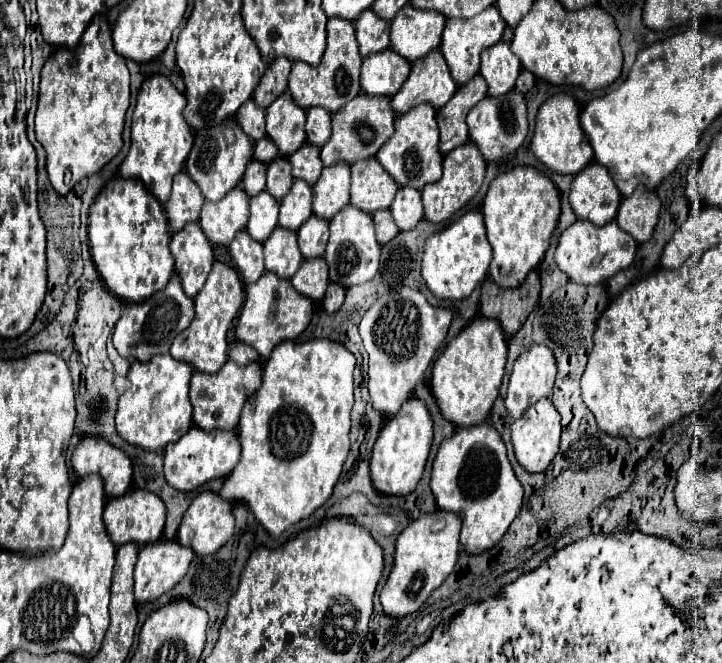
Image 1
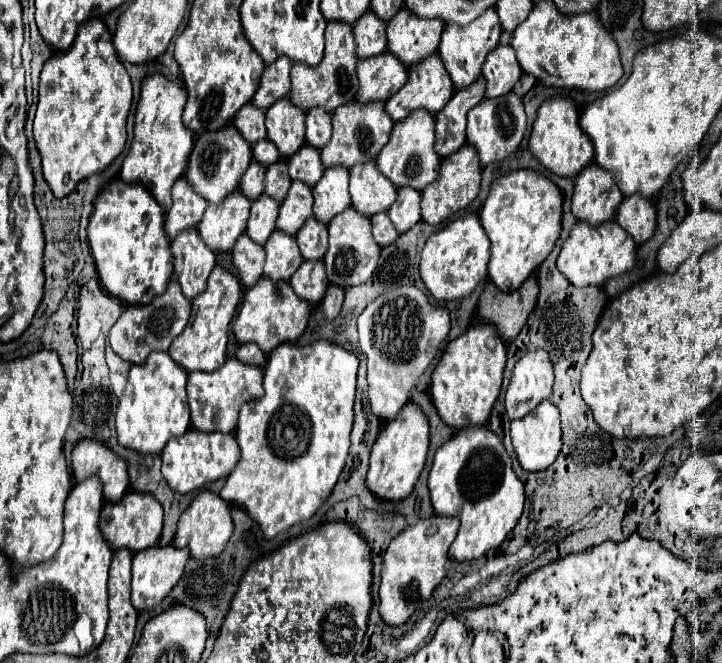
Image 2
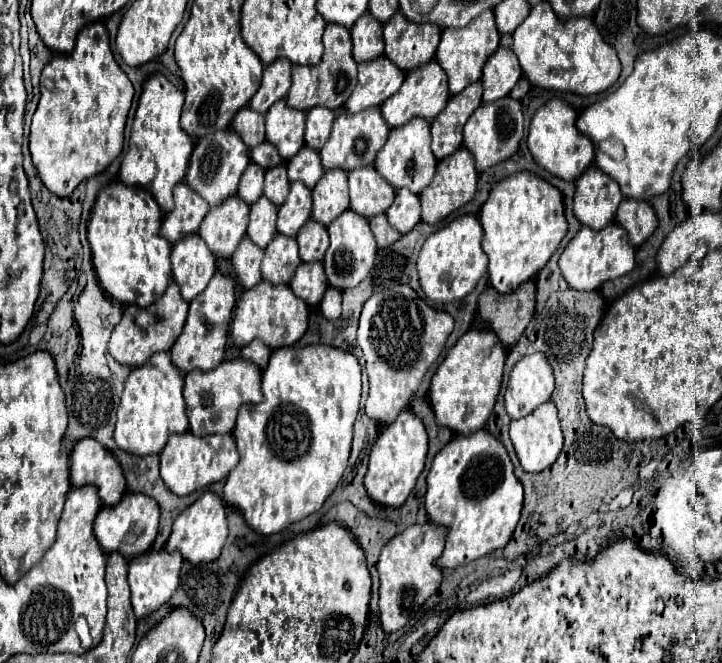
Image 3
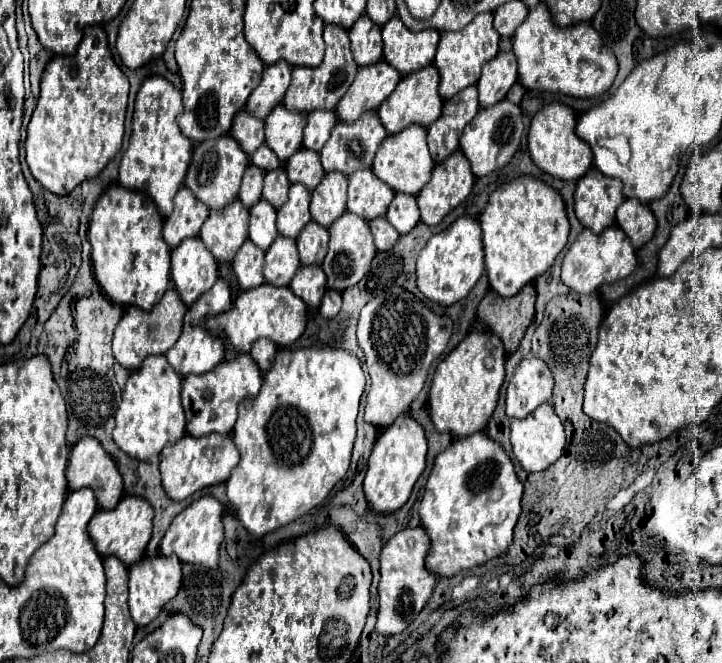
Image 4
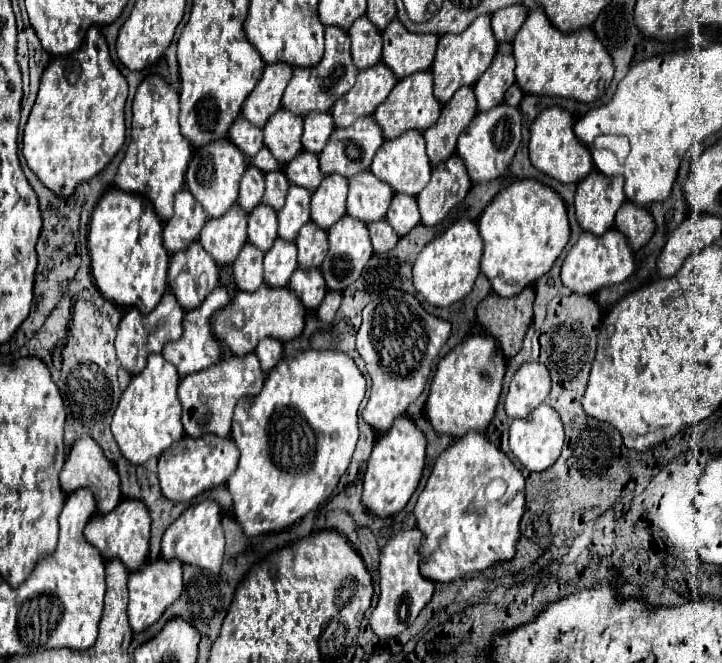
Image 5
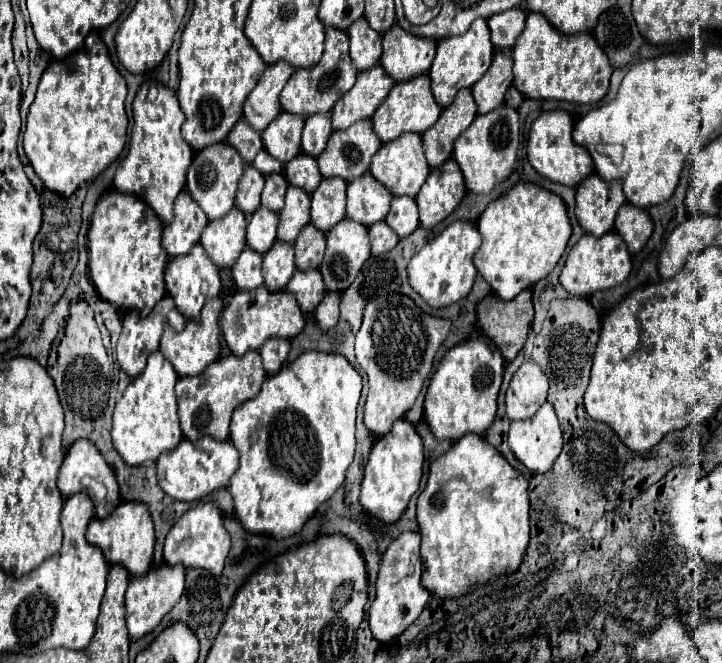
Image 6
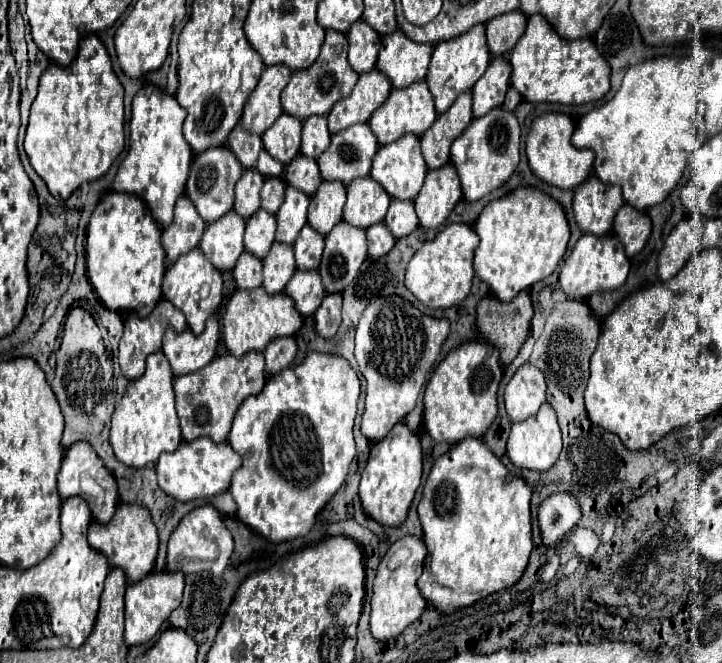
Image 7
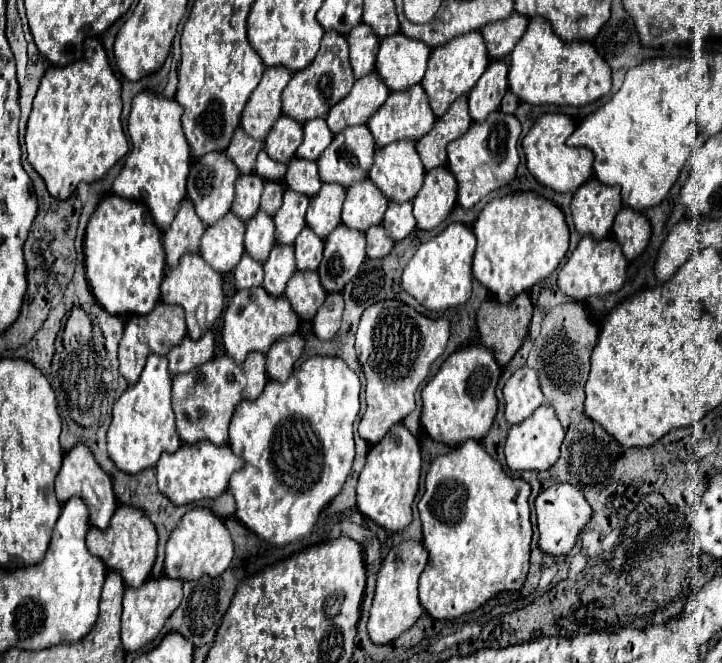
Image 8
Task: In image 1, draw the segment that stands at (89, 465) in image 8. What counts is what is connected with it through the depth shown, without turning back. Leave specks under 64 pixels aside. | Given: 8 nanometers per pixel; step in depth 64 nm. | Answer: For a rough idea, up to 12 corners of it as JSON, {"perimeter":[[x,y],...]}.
{"perimeter":[[86,436],[72,454],[80,478],[100,474],[108,496],[132,486],[124,450]]}

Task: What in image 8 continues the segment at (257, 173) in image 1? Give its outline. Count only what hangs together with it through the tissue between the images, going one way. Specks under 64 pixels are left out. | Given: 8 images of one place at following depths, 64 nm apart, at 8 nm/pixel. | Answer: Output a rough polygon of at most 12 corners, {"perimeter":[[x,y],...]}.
{"perimeter":[[254,172],[236,180],[232,212],[244,222],[260,206],[264,180]]}

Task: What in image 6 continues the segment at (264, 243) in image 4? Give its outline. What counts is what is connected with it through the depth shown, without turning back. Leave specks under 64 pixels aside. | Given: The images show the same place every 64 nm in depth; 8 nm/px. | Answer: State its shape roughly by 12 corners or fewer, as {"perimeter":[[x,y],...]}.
{"perimeter":[[260,206],[248,222],[248,246],[260,254],[276,242],[278,214]]}

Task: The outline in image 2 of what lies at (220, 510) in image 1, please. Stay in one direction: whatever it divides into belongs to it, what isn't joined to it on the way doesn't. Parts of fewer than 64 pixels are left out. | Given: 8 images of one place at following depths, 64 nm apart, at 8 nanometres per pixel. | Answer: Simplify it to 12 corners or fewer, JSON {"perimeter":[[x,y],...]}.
{"perimeter":[[204,490],[180,516],[172,544],[218,556],[232,536],[228,502]]}

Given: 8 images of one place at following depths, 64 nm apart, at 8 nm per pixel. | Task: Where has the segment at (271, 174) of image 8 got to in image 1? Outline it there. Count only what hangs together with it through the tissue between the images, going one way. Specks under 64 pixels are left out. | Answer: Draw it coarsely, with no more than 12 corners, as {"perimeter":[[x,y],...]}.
{"perimeter":[[268,136],[254,144],[254,158],[268,164],[278,148]]}

